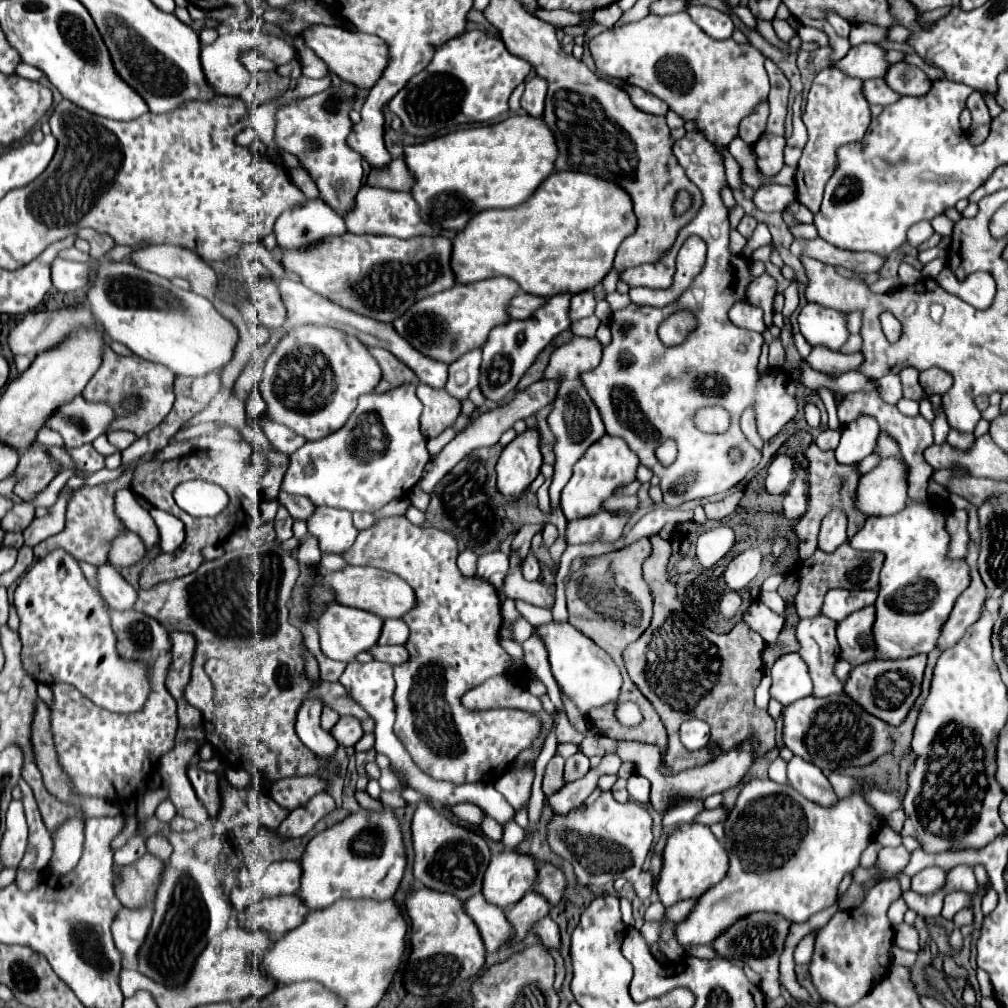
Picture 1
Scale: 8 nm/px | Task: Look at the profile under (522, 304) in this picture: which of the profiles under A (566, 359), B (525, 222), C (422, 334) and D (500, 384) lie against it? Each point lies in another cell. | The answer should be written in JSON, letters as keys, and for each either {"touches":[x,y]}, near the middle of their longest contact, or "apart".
{"A":"apart","B":{"touches":[533,294]},"C":{"touches":[508,305]},"D":{"touches":[532,312]}}

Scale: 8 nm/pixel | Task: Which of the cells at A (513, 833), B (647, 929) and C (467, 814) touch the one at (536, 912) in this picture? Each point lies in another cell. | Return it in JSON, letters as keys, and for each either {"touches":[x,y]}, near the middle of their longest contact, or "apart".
{"A":"apart","B":"apart","C":"apart"}

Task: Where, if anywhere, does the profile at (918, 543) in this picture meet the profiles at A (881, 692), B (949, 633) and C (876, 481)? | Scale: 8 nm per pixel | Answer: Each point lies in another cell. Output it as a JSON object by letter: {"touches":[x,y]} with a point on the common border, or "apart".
{"A":{"touches":[900,658]},"B":{"touches":[955,601]},"C":{"touches":[888,514]}}

